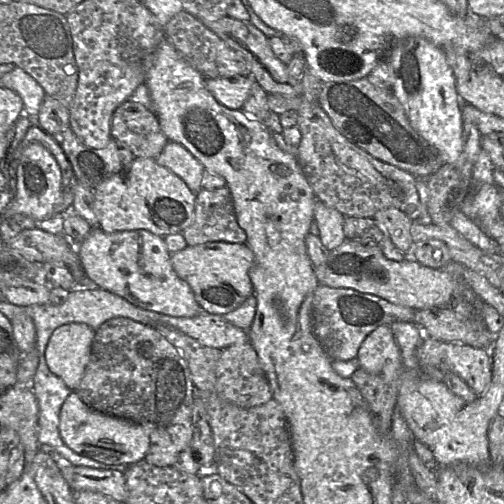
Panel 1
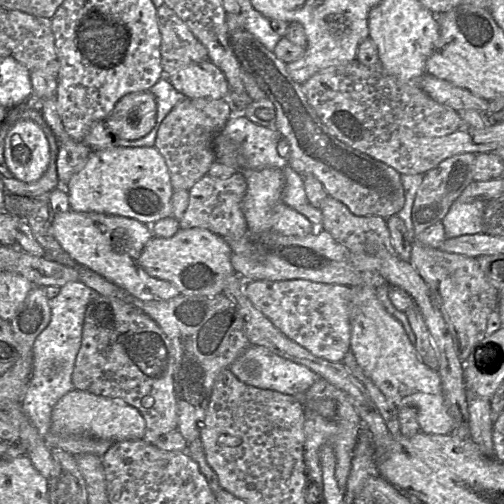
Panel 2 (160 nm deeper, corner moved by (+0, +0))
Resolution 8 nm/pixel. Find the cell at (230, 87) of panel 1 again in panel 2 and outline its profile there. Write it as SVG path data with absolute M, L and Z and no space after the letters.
M212 61L189 64L169 76L173 87L185 98L229 98L224 72Z

